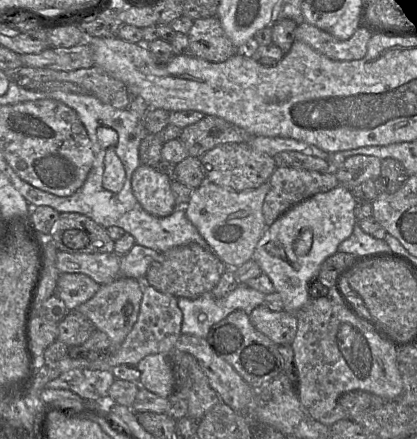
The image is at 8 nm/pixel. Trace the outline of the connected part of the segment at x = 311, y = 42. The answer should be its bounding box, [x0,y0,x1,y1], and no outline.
[295,22,371,61]

